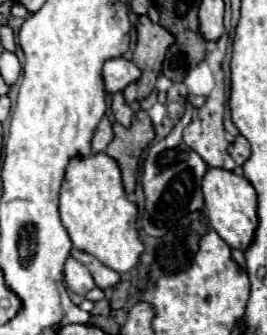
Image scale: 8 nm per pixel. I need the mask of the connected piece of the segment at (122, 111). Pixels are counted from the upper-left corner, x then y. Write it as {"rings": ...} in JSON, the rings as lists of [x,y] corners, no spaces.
{"rings":[[[116,92],[116,94],[114,94],[114,100],[112,100],[112,112],[114,112],[116,122],[124,124],[126,128],[130,126],[130,120],[132,120],[132,114],[134,114],[134,112],[132,112],[132,108],[126,104],[122,92]]]}

